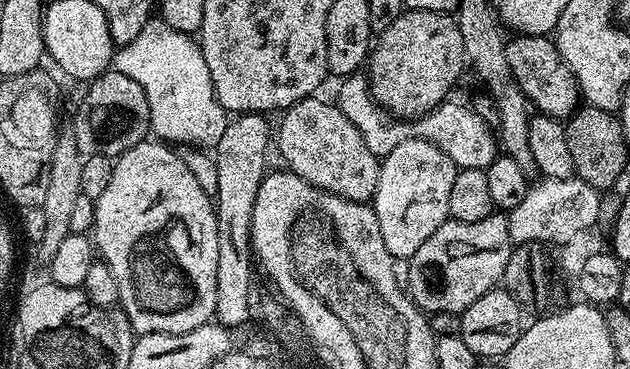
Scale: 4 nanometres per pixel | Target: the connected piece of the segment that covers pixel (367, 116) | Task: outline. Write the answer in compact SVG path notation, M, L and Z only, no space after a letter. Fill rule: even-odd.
M363 72L354 73L339 82L340 110L358 127L362 139L366 139L366 147L374 156L383 159L387 153L394 151L398 143L402 143L410 136L421 137L423 141L434 143L448 156L457 169L482 169L490 167L490 163L498 156L498 137L492 129L472 109L459 105L453 99L446 99L436 109L431 109L422 117L411 121L408 119L390 119L390 114L372 98L372 90L368 78Z

